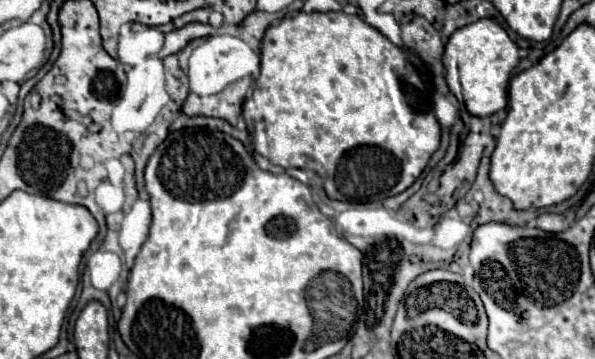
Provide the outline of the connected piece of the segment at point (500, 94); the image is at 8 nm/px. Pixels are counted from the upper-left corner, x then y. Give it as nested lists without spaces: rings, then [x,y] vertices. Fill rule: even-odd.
[[[479,19],[457,29],[445,45],[442,61],[451,93],[471,115],[487,117],[507,107],[507,87],[519,63],[519,47],[493,19]]]

